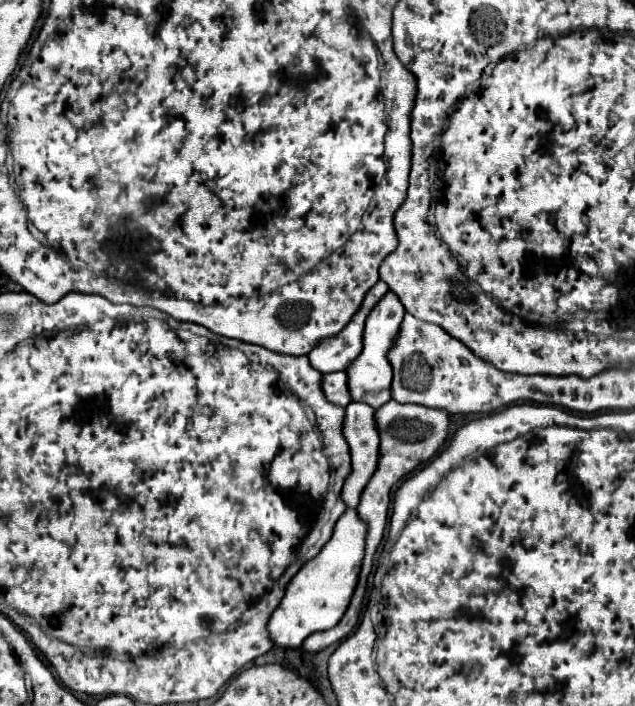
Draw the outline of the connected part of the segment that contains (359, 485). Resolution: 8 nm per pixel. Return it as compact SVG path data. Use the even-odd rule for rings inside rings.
M351 402L345 406L345 420L343 420L343 436L349 444L351 452L351 474L345 478L343 490L341 490L341 500L345 500L347 508L357 508L359 496L367 484L367 480L373 476L377 468L377 454L379 454L379 432L375 426L375 410L369 404L363 402Z

